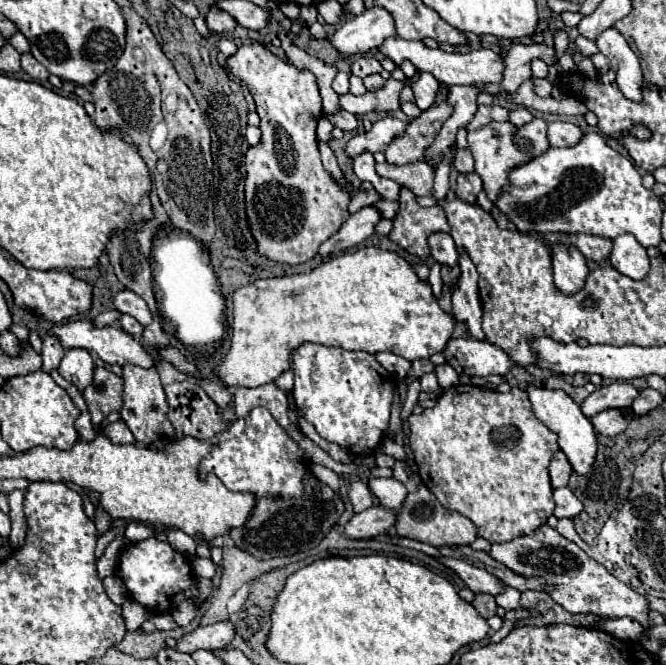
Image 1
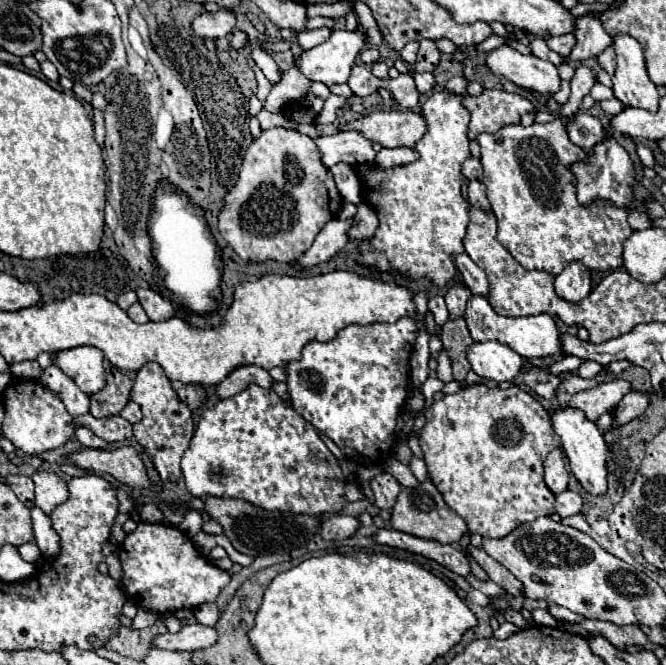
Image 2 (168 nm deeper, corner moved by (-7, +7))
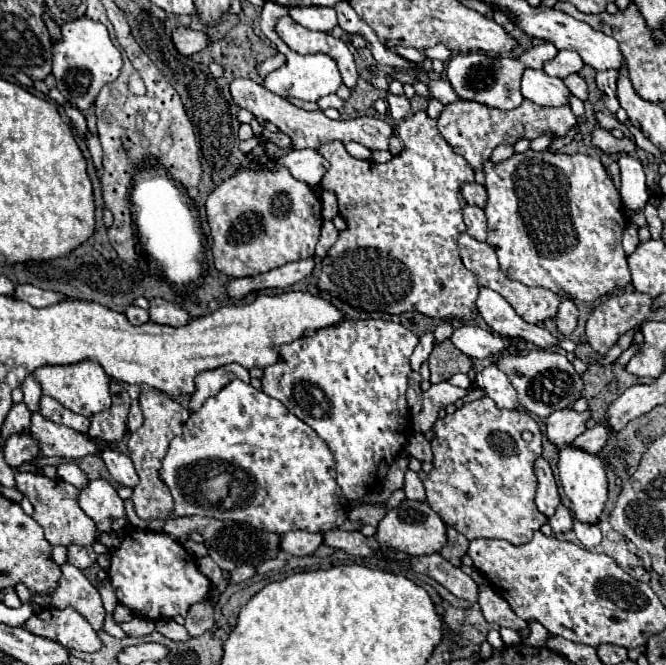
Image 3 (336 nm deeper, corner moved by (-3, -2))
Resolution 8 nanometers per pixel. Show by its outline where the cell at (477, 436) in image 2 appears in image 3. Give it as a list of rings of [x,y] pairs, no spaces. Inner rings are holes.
[[[477,398],[467,402],[453,414],[437,418],[433,430],[433,470],[425,478],[427,502],[441,516],[441,520],[463,534],[467,540],[475,538],[503,538],[511,544],[529,542],[533,532],[547,524],[547,516],[535,506],[535,474],[533,464],[543,452],[541,426],[523,410],[497,408],[491,398]]]

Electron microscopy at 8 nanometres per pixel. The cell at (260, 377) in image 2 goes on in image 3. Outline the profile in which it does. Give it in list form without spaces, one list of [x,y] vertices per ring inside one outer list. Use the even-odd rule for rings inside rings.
[[[227,364],[227,366],[221,366],[221,368],[215,368],[215,370],[207,370],[203,374],[199,374],[199,378],[195,378],[195,384],[197,384],[197,390],[195,394],[191,396],[191,402],[189,402],[189,408],[191,410],[199,410],[207,398],[215,396],[221,392],[221,388],[225,388],[231,380],[243,380],[243,382],[251,382],[251,376],[249,372],[239,366],[239,364]]]

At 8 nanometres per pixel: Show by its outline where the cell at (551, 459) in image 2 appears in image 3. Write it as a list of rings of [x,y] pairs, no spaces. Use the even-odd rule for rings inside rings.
[[[539,458],[535,462],[535,476],[537,476],[537,482],[539,482],[539,488],[537,488],[537,508],[551,518],[551,514],[555,514],[555,508],[559,506],[561,498],[559,498],[559,490],[557,490],[557,482],[553,478],[553,472],[551,472],[551,466],[545,458]]]

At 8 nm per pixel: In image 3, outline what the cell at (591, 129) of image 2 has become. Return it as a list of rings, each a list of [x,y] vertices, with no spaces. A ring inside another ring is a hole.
[[[595,128],[589,138],[591,138],[591,144],[603,152],[627,152],[627,154],[635,152],[635,144],[631,140],[627,140],[627,138],[617,140],[603,128]]]

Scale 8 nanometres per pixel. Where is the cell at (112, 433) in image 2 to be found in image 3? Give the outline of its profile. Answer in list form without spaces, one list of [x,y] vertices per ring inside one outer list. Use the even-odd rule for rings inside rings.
[[[39,410],[33,412],[31,418],[31,436],[39,440],[41,452],[45,456],[63,456],[63,458],[83,458],[87,454],[95,454],[101,448],[115,446],[109,442],[93,440],[87,434],[81,434],[69,426],[55,424],[47,420]]]

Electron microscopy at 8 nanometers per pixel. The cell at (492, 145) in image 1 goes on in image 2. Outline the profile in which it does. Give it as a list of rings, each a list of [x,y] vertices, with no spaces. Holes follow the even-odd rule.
[[[555,119],[553,123],[547,123],[547,125],[537,125],[533,123],[531,127],[523,127],[523,125],[509,125],[509,127],[503,127],[501,131],[493,133],[493,135],[479,135],[477,141],[481,145],[481,163],[483,163],[483,171],[485,171],[485,177],[483,177],[483,183],[487,187],[487,197],[491,201],[491,209],[497,217],[497,241],[529,271],[547,271],[551,275],[559,275],[571,261],[581,261],[589,271],[599,271],[599,273],[605,273],[605,271],[615,271],[623,265],[623,243],[625,239],[633,233],[629,221],[627,221],[627,211],[625,209],[619,209],[617,205],[611,205],[611,201],[593,201],[591,205],[579,205],[577,201],[577,193],[575,193],[575,177],[573,173],[569,171],[573,163],[577,161],[583,161],[587,163],[587,153],[577,147],[575,143],[571,143],[571,139],[567,137],[567,131],[561,127],[563,121],[561,119]]]

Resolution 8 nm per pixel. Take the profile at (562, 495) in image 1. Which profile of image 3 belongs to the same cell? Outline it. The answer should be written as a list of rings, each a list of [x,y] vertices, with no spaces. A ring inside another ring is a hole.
[[[559,504],[559,510],[549,518],[549,524],[551,524],[551,528],[553,528],[555,534],[571,530],[573,528],[573,516],[571,516],[569,508],[563,506],[563,504]]]

